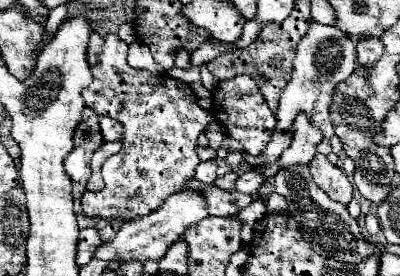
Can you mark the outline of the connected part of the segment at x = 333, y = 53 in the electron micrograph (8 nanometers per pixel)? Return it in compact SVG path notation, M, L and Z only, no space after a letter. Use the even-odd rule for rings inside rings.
M312 22L308 28L308 34L300 40L294 60L294 70L288 86L282 90L278 112L276 112L276 128L272 130L272 140L268 142L266 150L260 156L248 156L246 162L252 168L272 164L280 158L280 154L290 146L292 142L292 126L296 122L298 114L306 114L310 124L320 128L324 138L334 136L334 126L330 122L330 104L332 104L332 92L340 82L344 82L354 70L358 68L356 62L356 44L334 26L322 26L318 22Z

